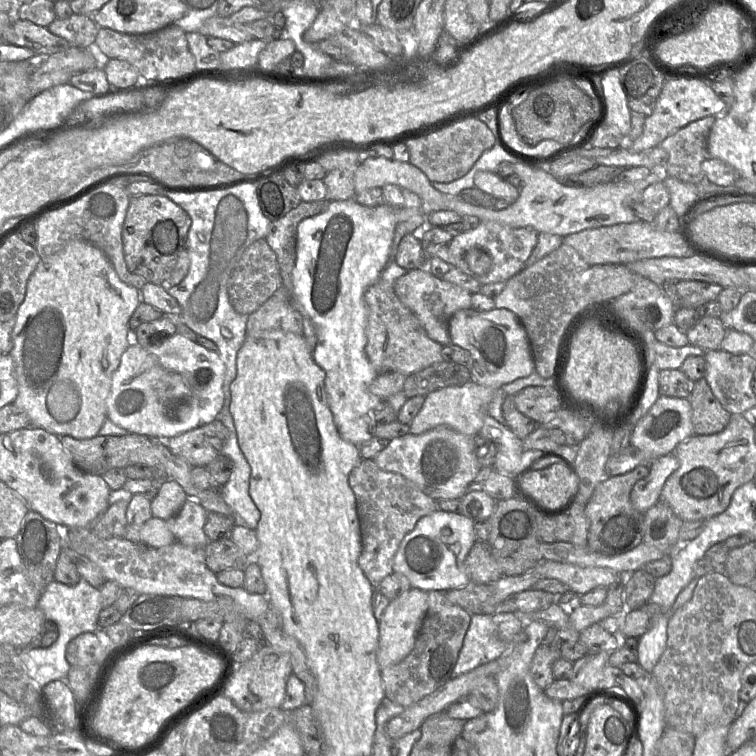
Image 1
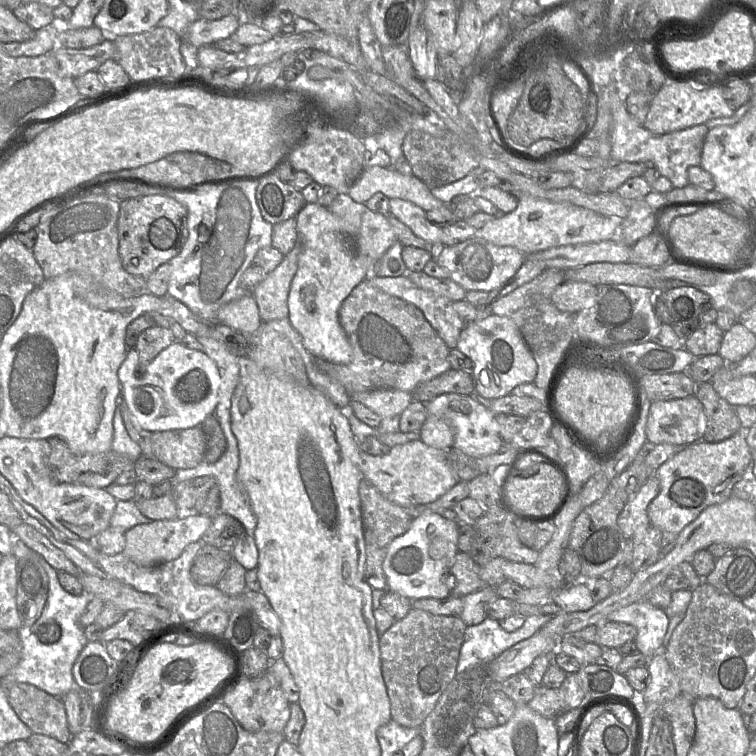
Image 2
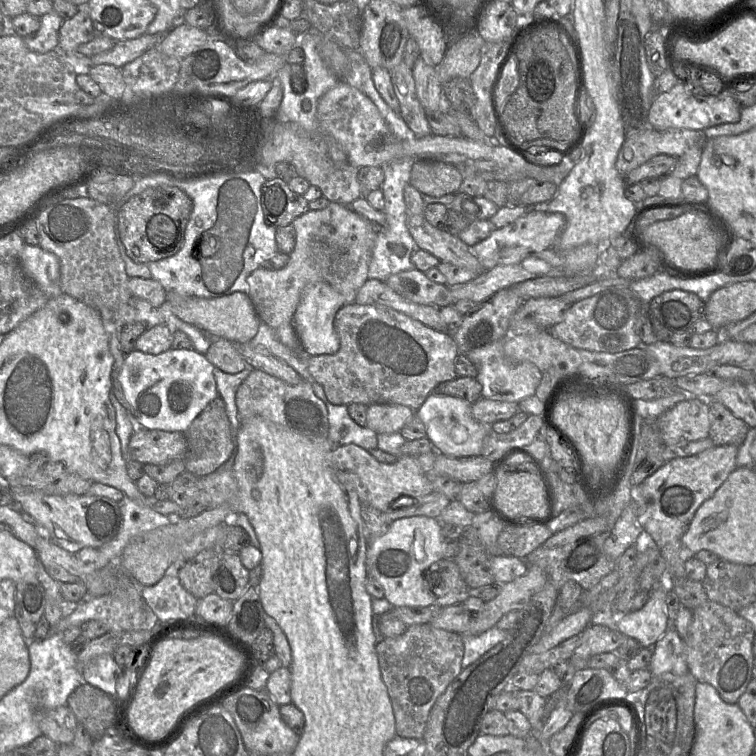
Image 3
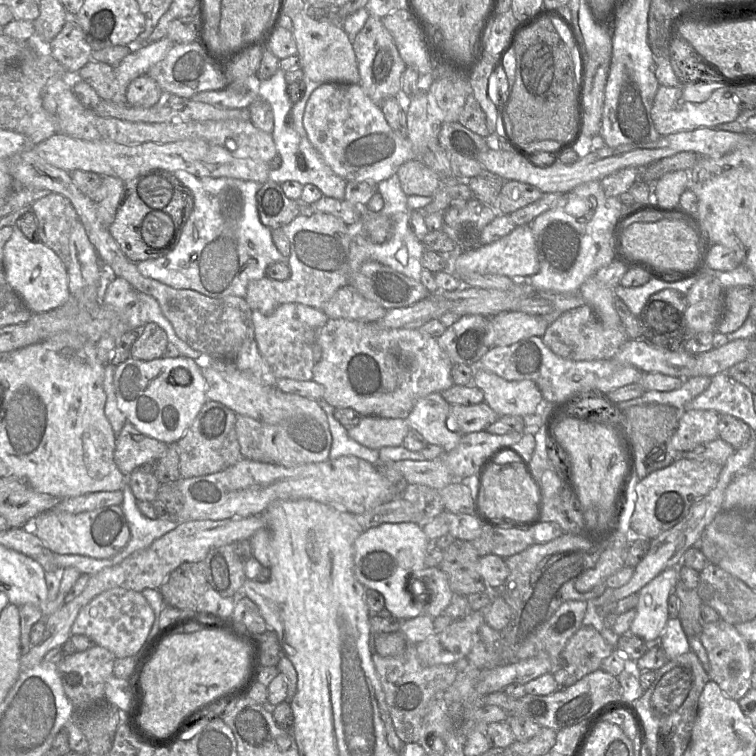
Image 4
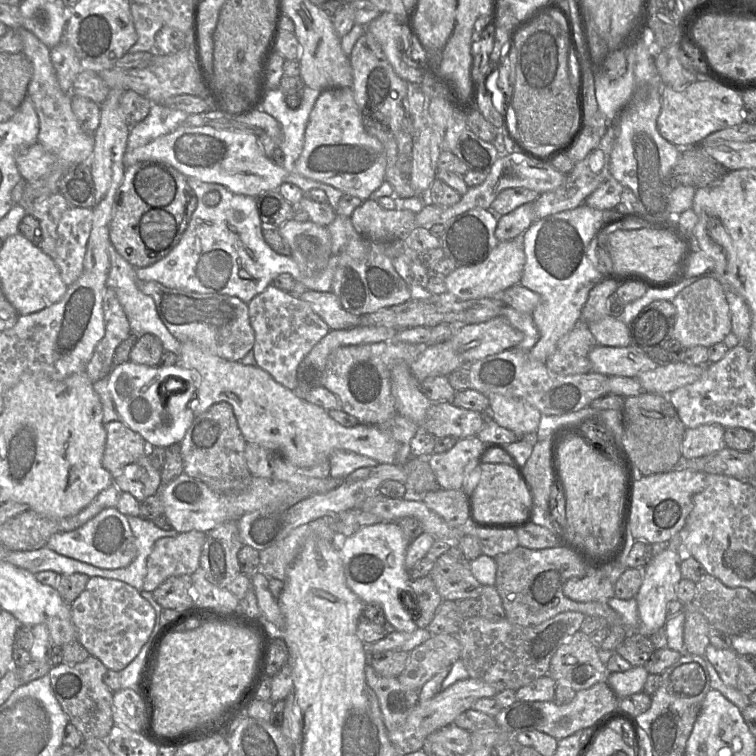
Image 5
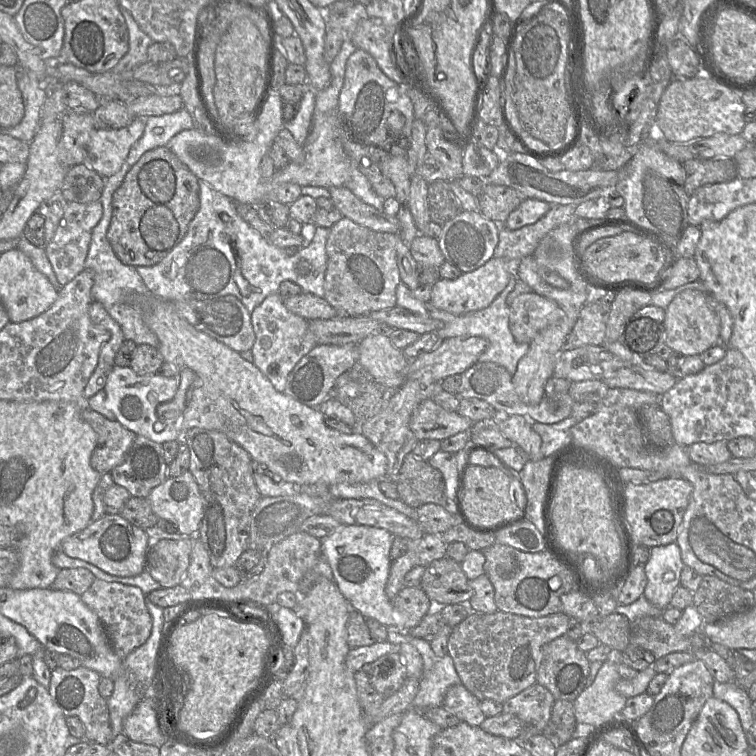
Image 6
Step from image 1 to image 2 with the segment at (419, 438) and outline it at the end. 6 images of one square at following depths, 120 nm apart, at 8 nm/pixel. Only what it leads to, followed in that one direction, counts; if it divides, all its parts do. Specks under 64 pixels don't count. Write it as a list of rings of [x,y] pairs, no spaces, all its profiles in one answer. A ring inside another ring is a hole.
[[[413,440],[390,448],[389,453],[382,456],[367,454],[359,448],[358,467],[363,478],[370,481],[385,498],[409,508],[434,502],[459,482],[447,454],[448,450],[428,446],[422,440]]]

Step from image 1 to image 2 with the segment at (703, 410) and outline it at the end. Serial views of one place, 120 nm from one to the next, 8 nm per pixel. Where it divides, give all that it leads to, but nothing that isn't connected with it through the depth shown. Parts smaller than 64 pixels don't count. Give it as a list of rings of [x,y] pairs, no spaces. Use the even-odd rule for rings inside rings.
[[[711,382],[696,383],[694,395],[704,409],[705,428],[702,438],[704,441],[720,442],[741,429],[742,425],[735,407],[718,395]]]

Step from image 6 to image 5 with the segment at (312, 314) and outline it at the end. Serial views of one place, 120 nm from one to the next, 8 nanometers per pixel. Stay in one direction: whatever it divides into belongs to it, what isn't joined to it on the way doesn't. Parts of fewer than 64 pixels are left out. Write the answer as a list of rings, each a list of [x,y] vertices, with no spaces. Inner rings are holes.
[[[306,290],[300,300],[308,303],[331,330],[350,329],[360,325],[361,316],[346,311],[333,292],[317,292]]]

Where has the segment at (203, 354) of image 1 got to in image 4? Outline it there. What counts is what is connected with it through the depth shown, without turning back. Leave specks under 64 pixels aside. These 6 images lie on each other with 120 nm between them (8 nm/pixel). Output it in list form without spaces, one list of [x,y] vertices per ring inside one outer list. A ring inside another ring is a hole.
[[[183,355],[151,361],[129,357],[115,367],[114,389],[118,408],[127,421],[142,434],[166,444],[181,439],[208,401],[201,366]]]

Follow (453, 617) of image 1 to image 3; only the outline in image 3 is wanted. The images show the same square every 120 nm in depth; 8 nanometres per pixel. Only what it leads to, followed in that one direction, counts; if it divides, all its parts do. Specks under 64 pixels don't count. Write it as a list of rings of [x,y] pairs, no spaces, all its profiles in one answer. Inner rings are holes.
[[[430,623],[412,625],[397,637],[384,638],[376,645],[376,653],[392,704],[396,735],[422,740],[431,708],[462,670],[462,634],[435,628]]]

